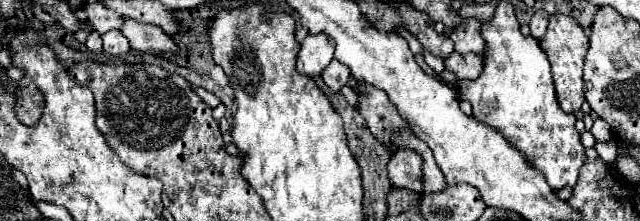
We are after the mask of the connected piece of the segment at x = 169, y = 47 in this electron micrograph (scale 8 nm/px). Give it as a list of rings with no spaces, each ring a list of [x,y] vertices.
[[[125,19],[125,25],[119,29],[127,41],[131,43],[131,49],[141,51],[141,53],[161,53],[161,51],[177,51],[173,39],[157,25],[149,23],[139,23],[133,19]]]

